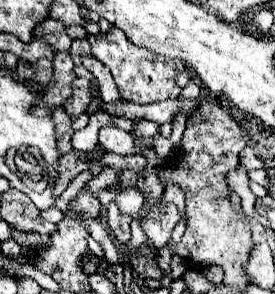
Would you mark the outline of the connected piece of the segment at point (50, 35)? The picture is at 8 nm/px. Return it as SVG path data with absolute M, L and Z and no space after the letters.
M50 17L34 29L34 37L48 41L56 51L66 51L72 43L72 39L66 33L66 27L60 25L60 21L52 21Z

